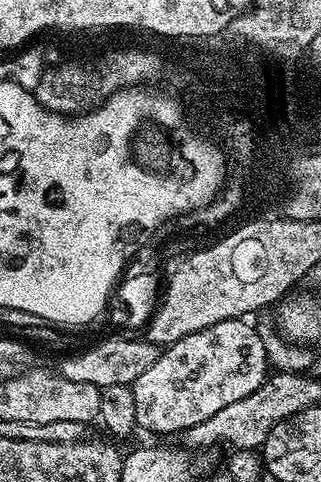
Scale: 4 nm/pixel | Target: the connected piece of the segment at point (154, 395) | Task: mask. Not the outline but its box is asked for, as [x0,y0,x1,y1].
[131,319,269,435]

